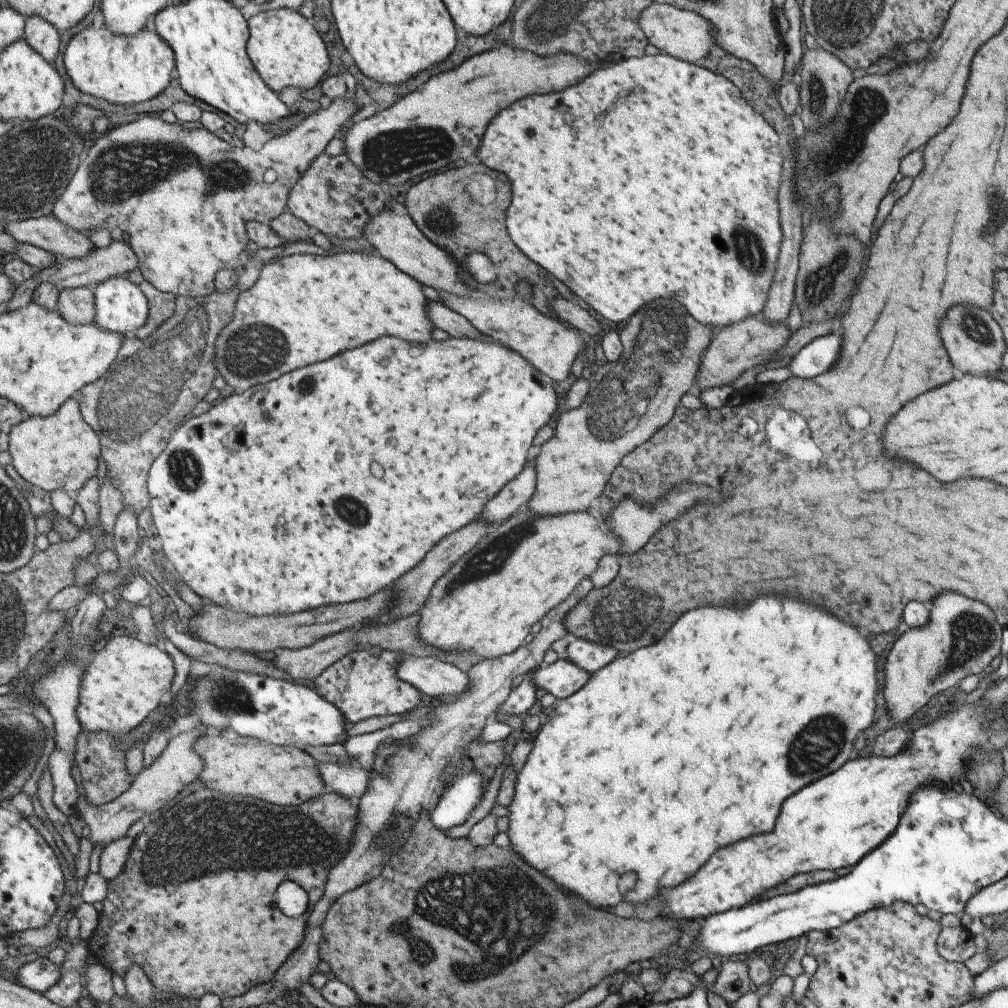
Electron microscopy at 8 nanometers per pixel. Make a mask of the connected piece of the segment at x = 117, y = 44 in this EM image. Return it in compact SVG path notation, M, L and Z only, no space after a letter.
M84 28L72 36L64 55L64 68L72 84L88 96L110 104L145 102L162 94L176 68L172 48L152 30L144 28L136 36L116 36L108 28Z

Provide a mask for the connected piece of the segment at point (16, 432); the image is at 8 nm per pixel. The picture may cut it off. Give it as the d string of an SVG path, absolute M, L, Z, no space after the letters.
M74 397L66 400L54 416L31 416L16 424L8 438L8 451L14 470L26 482L49 494L62 489L75 497L76 492L98 474L103 447L97 432L84 420Z

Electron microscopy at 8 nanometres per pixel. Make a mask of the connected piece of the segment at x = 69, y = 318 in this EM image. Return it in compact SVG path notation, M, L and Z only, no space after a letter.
M92 287L61 290L56 312L59 312L68 324L84 326L85 324L92 324L92 321L94 321L94 304Z

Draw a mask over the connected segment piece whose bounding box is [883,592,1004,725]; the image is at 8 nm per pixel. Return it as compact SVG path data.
M942 592L932 600L928 626L911 628L904 632L894 643L887 657L884 673L886 676L883 696L888 714L897 725L904 723L928 704L932 696L938 692L944 693L968 675L984 676L989 671L989 664L1000 654L1000 645L1004 627L996 620L996 615L990 606L984 602L970 600L968 596L956 592Z

